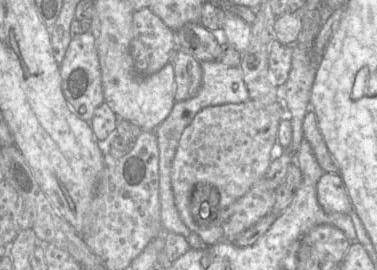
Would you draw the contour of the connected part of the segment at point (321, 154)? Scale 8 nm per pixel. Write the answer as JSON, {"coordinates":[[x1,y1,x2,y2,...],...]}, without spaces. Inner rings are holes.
{"coordinates":[[309,110,303,120,303,139,307,140,311,149,325,173,334,173,340,175,340,168,332,155,330,154,322,134,317,125,316,114]]}

